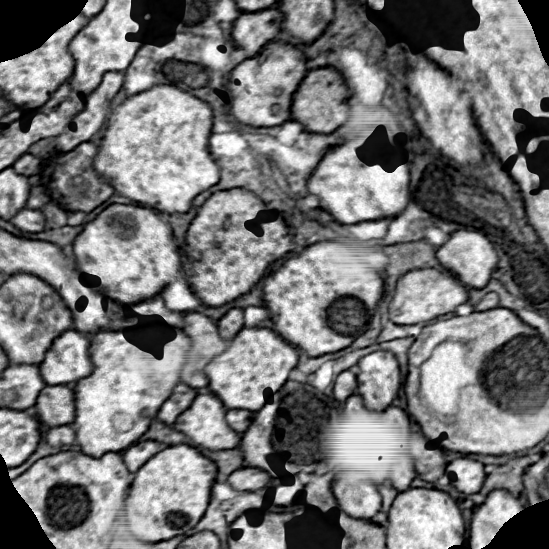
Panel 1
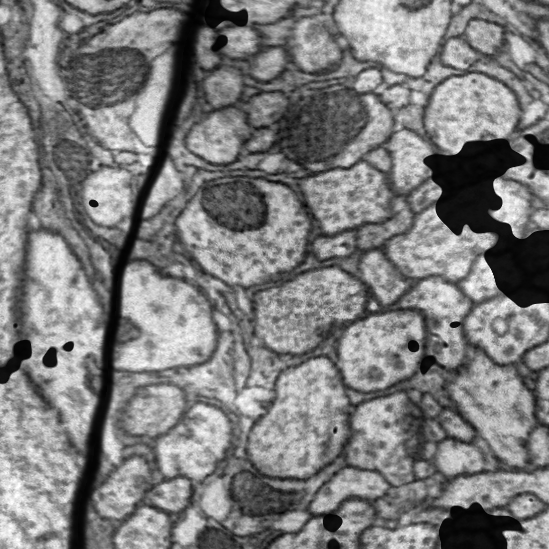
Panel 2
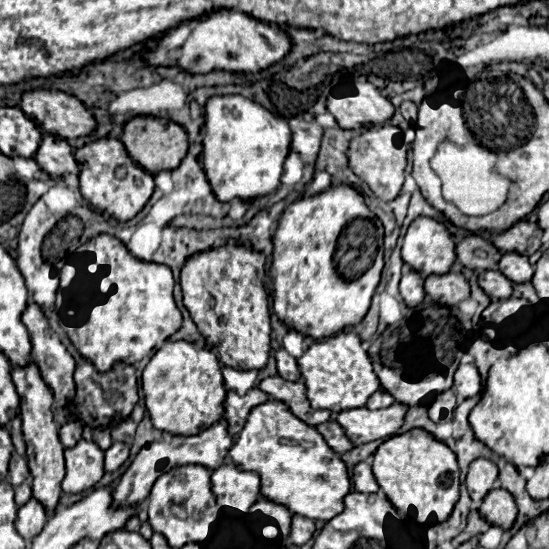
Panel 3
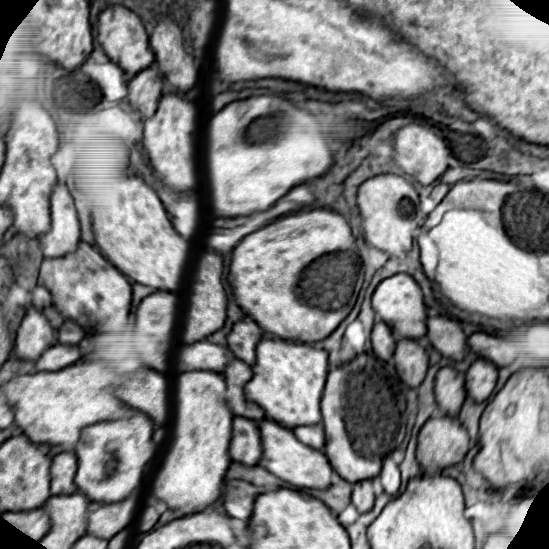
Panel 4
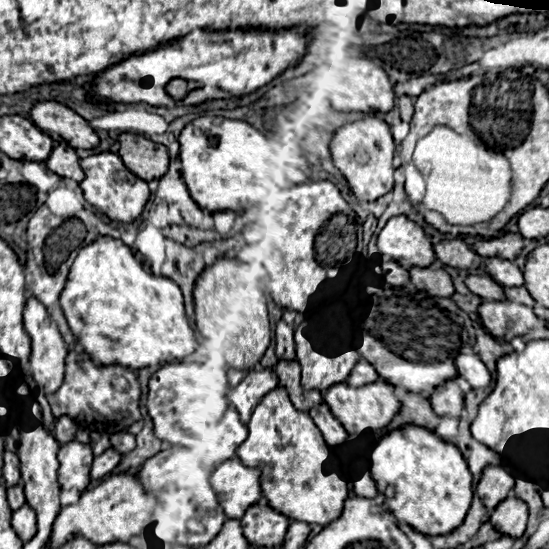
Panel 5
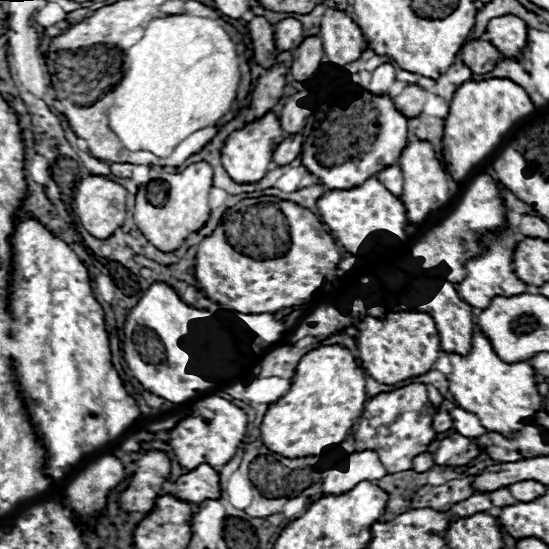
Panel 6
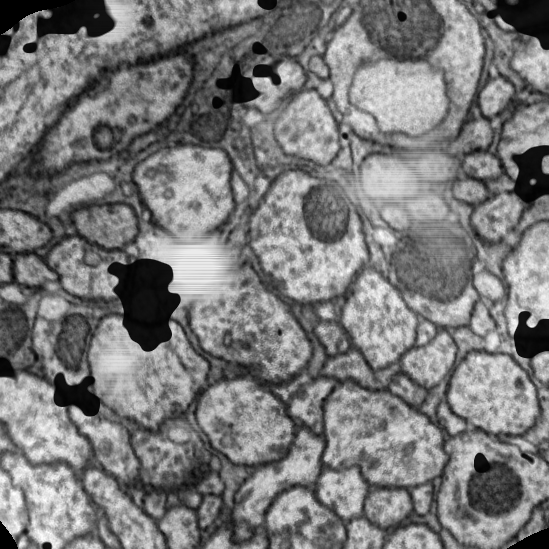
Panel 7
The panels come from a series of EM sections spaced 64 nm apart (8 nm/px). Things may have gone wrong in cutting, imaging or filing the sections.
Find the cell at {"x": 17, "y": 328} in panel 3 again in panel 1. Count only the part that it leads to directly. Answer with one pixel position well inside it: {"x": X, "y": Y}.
{"x": 107, "y": 43}

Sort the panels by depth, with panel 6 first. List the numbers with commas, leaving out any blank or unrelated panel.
6, 4, 2, 5, 7, 3, 1

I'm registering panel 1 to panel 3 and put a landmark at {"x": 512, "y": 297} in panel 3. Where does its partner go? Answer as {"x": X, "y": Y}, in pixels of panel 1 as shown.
{"x": 376, "y": 486}

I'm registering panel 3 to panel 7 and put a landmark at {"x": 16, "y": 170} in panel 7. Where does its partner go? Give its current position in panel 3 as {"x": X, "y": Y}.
{"x": 89, "y": 64}

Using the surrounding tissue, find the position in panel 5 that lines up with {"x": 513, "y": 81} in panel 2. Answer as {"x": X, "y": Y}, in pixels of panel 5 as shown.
{"x": 459, "y": 537}

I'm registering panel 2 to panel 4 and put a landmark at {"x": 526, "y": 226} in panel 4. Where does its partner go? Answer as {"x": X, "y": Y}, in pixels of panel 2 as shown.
{"x": 114, "y": 80}

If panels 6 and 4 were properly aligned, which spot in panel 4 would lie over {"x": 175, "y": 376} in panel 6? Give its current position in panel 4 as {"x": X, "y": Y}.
{"x": 220, "y": 144}

